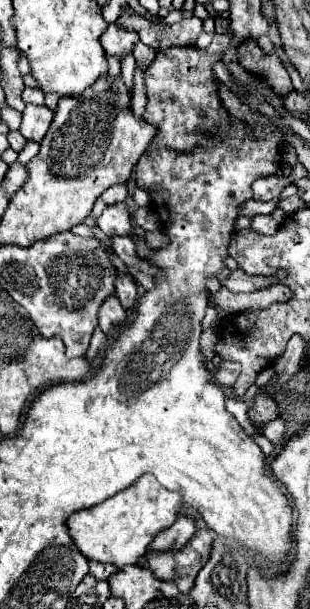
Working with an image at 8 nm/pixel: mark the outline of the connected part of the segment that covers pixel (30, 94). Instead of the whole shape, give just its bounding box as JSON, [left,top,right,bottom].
[22,87,44,105]

